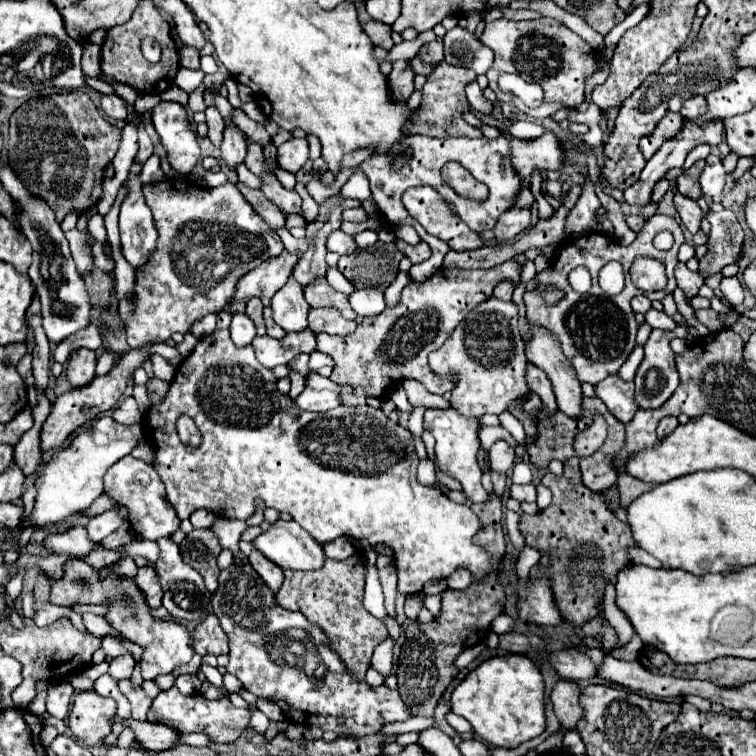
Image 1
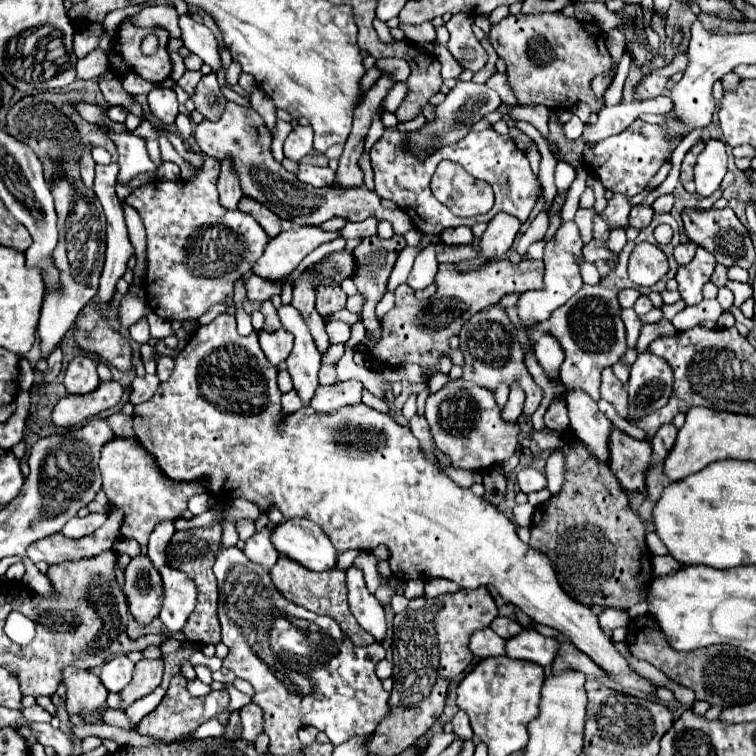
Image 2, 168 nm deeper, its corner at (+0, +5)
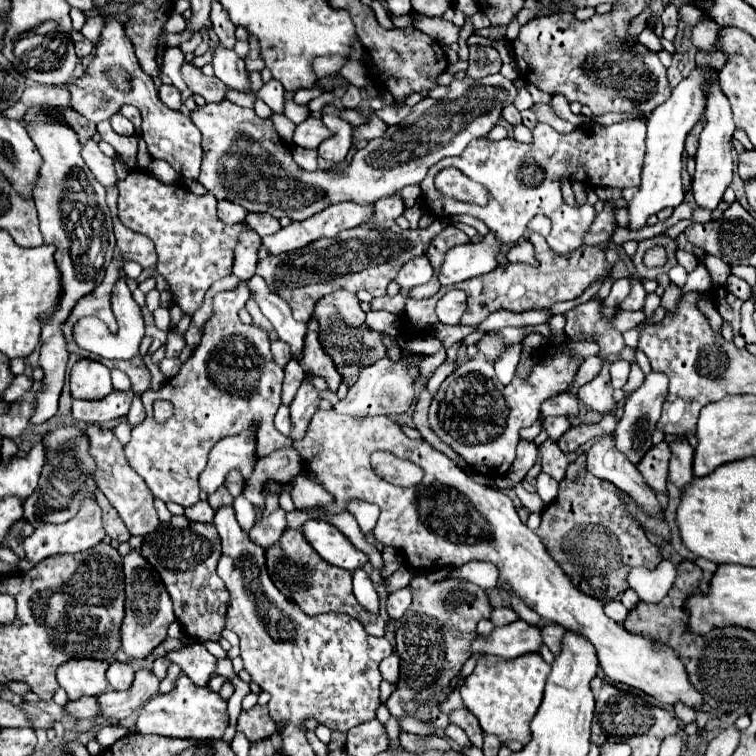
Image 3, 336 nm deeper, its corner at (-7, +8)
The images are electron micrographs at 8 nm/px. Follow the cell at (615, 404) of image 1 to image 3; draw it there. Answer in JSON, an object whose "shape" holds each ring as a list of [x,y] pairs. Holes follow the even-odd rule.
{"shape":[[[617,360],[611,366],[611,382],[613,382],[613,386],[615,388],[623,388],[625,382],[627,382],[627,376],[629,376],[629,362]]]}

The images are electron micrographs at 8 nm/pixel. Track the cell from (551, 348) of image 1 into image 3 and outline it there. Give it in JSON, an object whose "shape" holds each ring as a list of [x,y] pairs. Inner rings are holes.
{"shape":[[[603,434],[601,440],[591,446],[587,454],[587,470],[597,478],[615,484],[647,512],[663,518],[661,506],[655,500],[655,492],[647,486],[635,464],[617,450],[613,434]]]}

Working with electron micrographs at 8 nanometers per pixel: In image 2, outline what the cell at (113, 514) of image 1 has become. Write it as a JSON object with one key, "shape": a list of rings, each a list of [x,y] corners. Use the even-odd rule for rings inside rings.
{"shape":[[[90,513],[88,517],[80,519],[80,517],[72,517],[64,527],[62,527],[62,535],[68,539],[82,539],[86,535],[92,535],[98,527],[102,527],[102,523],[106,521],[106,513]]]}

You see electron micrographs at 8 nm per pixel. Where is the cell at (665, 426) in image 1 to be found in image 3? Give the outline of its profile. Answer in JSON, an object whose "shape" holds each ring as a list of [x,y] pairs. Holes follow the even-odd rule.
{"shape":[[[665,436],[665,442],[671,448],[671,462],[669,462],[669,480],[683,490],[691,480],[691,454],[693,448],[689,446],[689,442],[683,436]]]}

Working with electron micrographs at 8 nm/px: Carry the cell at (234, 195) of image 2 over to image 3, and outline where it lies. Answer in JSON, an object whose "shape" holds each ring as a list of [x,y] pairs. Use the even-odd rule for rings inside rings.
{"shape":[[[219,200],[217,210],[219,210],[219,216],[223,218],[223,222],[227,222],[227,224],[243,222],[245,216],[247,216],[247,210],[243,210],[243,206],[237,206],[237,204],[229,202],[229,200]]]}

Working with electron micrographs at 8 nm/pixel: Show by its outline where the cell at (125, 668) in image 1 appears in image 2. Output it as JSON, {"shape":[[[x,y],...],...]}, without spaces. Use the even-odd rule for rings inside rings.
{"shape":[[[118,655],[102,665],[100,681],[106,685],[108,691],[118,693],[130,683],[132,669],[134,669],[134,663],[126,655]]]}

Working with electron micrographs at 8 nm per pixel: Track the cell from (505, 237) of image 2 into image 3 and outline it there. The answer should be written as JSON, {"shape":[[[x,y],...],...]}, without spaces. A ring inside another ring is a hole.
{"shape":[[[489,232],[479,242],[469,242],[463,246],[455,246],[445,256],[445,262],[437,274],[443,286],[453,286],[457,282],[483,276],[495,270],[497,256],[503,248],[503,242],[497,240],[495,232]]]}

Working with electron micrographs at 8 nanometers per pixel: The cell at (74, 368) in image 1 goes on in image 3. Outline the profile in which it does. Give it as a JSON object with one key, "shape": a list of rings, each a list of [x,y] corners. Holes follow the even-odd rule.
{"shape":[[[83,358],[71,370],[71,394],[81,400],[99,400],[113,392],[109,368],[101,362]]]}

